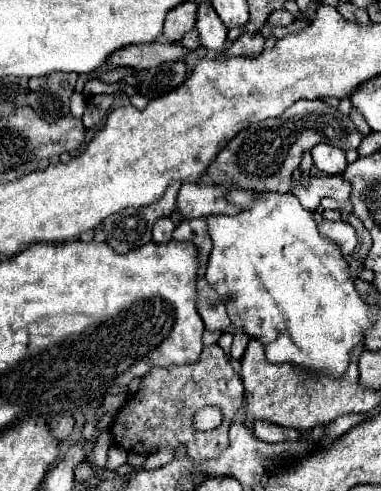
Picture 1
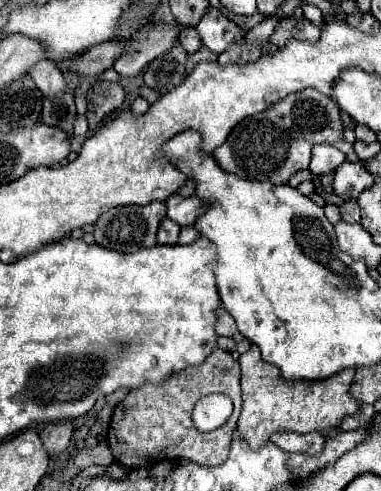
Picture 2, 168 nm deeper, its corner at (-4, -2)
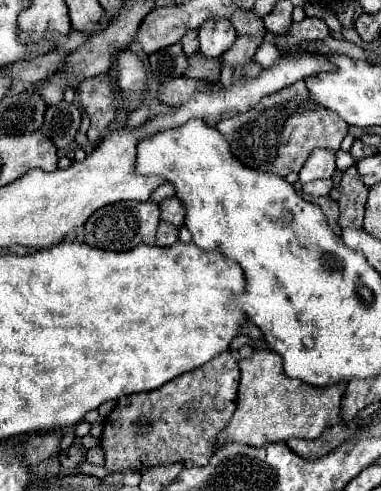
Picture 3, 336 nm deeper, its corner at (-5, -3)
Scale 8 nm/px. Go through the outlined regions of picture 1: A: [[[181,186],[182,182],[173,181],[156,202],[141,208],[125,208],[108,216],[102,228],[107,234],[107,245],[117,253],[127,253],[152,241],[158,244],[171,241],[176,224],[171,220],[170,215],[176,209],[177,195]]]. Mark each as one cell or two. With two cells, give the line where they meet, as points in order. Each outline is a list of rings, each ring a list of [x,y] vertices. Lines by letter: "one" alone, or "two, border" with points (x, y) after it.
A: two, border (169, 217), (161, 216), (154, 222), (151, 229), (152, 240)

